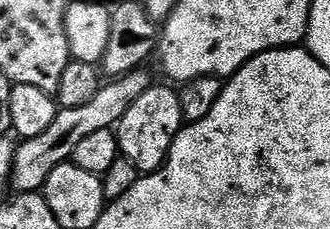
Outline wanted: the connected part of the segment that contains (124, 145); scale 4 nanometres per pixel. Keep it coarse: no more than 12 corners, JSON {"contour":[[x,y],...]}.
{"contour":[[154,83],[115,126],[121,156],[158,172],[185,124],[178,89]]}

